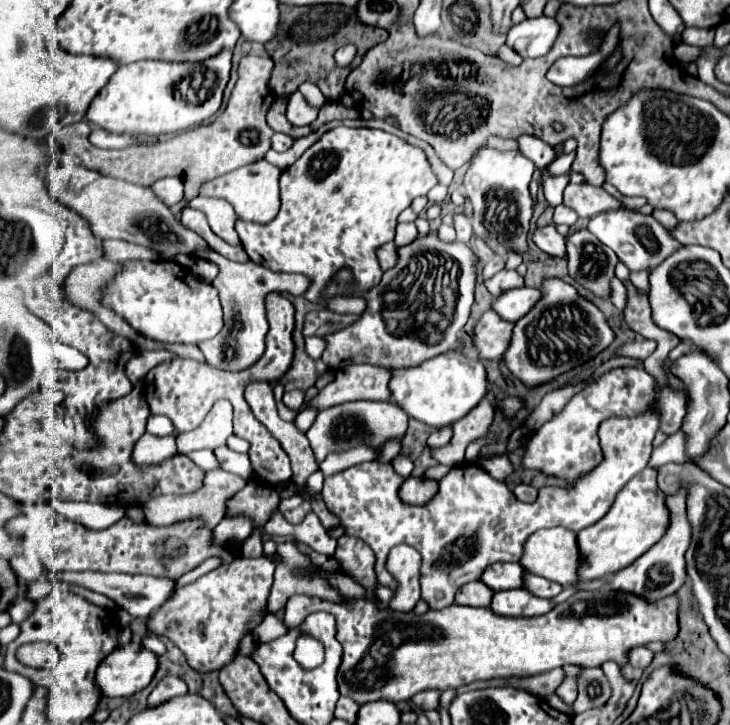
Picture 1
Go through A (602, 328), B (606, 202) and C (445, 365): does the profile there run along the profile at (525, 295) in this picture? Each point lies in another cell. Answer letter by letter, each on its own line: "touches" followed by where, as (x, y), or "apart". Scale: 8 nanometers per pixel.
A: touches (531, 308)
B: apart
C: apart

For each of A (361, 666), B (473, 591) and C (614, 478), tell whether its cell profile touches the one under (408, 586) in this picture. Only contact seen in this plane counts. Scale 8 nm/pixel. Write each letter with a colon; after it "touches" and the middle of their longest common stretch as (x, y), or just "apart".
A: touches (399, 610)
B: apart
C: touches (419, 566)

